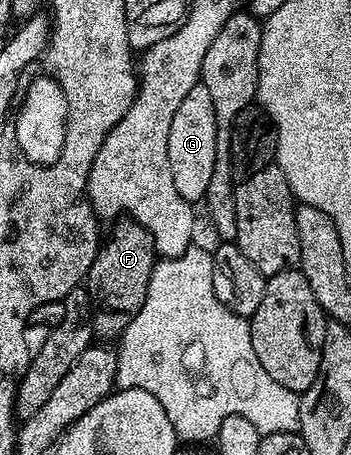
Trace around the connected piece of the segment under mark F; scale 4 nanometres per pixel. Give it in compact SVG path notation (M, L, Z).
M129 218L119 219L111 228L114 229L110 237L107 240L105 237L99 247L84 281L84 287L90 293L90 303L94 307L95 333L99 337L103 336L106 342L117 341L132 318L140 314L140 306L144 306L148 282L156 263L154 239L147 228Z

